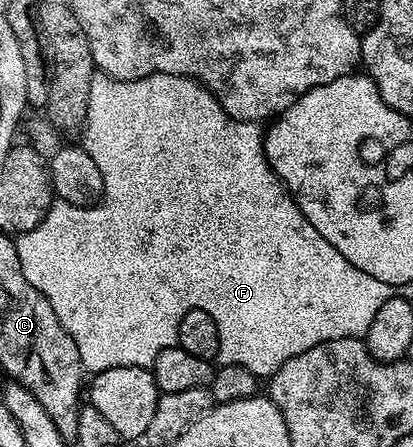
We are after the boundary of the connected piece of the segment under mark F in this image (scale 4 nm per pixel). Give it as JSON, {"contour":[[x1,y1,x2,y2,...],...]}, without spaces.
{"contour":[[94,72,91,79,91,99,87,99,87,115,83,134,83,148,95,159,99,167,99,175,103,175,104,195,92,208,72,205,66,201,54,203,47,211,45,218,33,229,20,234,16,238,17,254,23,275,31,287,38,289,51,303,59,323,71,335,75,347,79,351,81,368,86,374,102,373,111,367,151,367,159,355,159,351,167,351,177,344,179,323,183,315,192,309,202,309,215,319,219,327,219,351,216,360,221,365,245,365,259,379,273,376,283,363,303,355,311,347,319,343,327,343,344,337,361,337,369,329,371,319,379,312,379,307,394,296,394,286,383,283,383,279,375,279,375,275,367,275,367,271,359,271,299,211,297,201,289,194,285,184,275,175,269,166,265,154,265,138,260,124,251,121,237,121,223,112,217,98,199,81,191,77,180,77,170,73,147,75,138,81,116,81,106,73]]}

